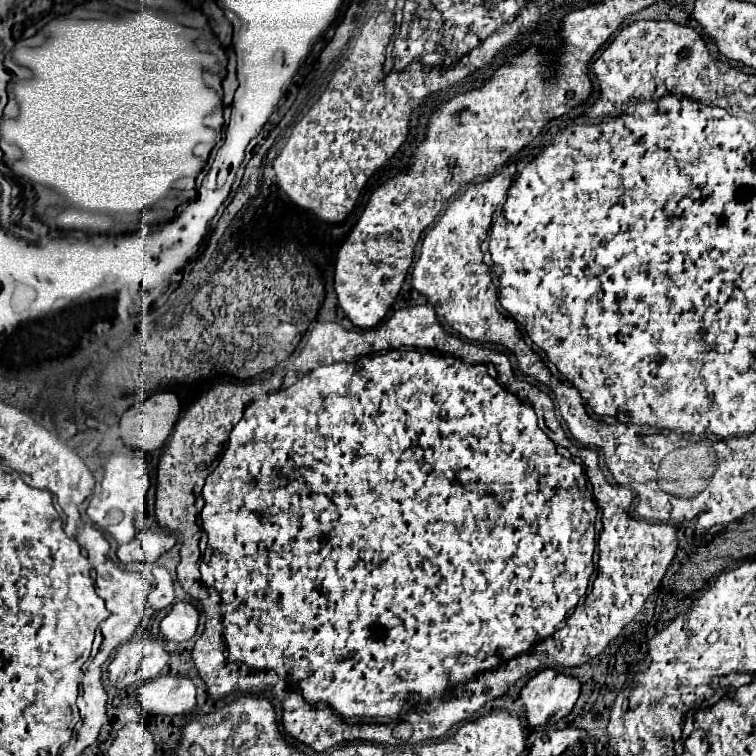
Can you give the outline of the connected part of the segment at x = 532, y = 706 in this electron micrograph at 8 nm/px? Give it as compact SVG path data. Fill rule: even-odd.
M543 669L523 687L521 701L525 703L529 725L547 725L567 717L579 695L579 679L553 669Z

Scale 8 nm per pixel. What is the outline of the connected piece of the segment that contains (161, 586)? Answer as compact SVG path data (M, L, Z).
M153 567L153 575L157 579L155 589L149 593L149 605L153 609L165 609L173 603L173 579L165 567Z

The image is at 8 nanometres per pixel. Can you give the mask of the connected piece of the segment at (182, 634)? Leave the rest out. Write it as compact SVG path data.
M177 601L161 621L161 635L175 643L187 641L195 635L197 621L199 621L197 607L189 601Z

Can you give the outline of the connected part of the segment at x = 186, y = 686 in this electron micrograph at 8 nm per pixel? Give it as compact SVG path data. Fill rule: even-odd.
M158 676L139 685L137 701L152 714L181 715L195 708L196 686L187 676Z

